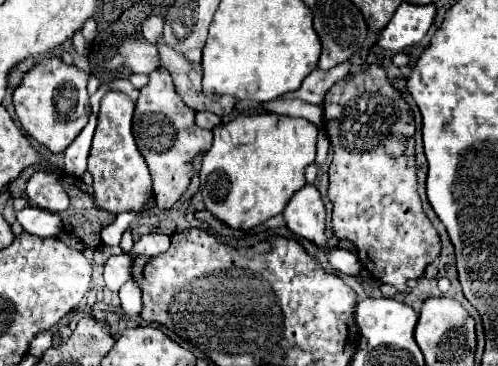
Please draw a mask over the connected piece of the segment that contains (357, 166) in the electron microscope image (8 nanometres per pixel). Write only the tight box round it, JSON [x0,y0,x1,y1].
[323,64,441,292]

